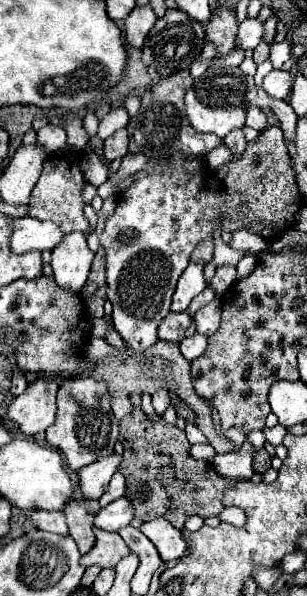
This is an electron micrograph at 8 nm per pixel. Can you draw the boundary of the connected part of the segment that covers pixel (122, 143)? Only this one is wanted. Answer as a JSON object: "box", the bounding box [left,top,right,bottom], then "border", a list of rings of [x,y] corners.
{"box":[103,130,129,162],"border":[[[119,130],[115,132],[111,138],[105,140],[105,146],[103,146],[103,156],[107,162],[113,162],[115,158],[123,158],[127,154],[127,144],[129,144],[129,136],[127,136],[127,130]]]}

